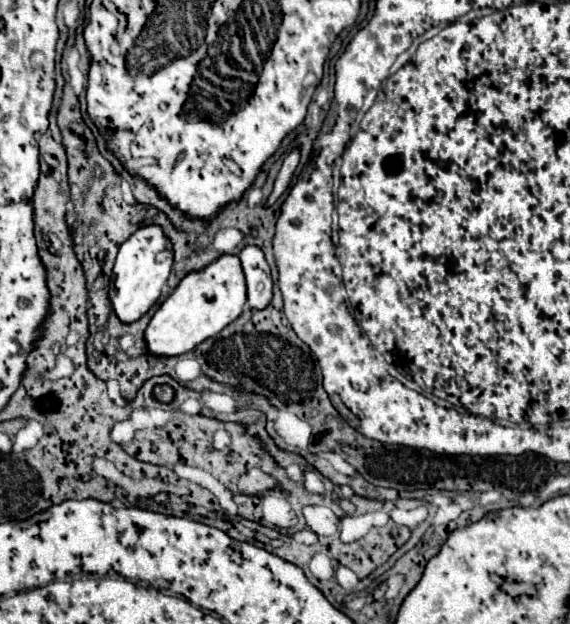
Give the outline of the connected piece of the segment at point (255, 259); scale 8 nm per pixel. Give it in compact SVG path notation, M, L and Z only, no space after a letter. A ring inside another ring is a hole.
M246 246L240 252L240 262L248 286L248 304L252 310L264 310L272 302L270 266L256 246Z

